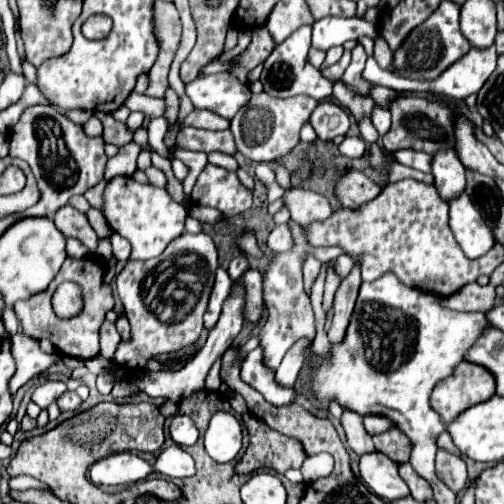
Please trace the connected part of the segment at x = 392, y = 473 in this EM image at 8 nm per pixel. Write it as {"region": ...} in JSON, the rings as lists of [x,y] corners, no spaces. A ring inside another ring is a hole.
{"region":[[[367,453],[359,461],[359,475],[381,499],[403,499],[409,497],[407,483],[397,473],[397,463],[381,453]]]}

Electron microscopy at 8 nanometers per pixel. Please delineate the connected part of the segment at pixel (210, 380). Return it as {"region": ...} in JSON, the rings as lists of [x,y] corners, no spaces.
{"region":[[[219,358],[213,364],[206,377],[205,389],[207,389],[207,391],[219,391],[219,387],[221,385],[220,370],[221,370],[221,358]]]}

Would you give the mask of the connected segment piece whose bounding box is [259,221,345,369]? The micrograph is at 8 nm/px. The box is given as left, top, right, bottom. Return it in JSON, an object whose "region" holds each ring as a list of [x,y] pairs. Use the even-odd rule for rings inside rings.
{"region":[[[289,221],[293,237],[295,237],[295,247],[289,253],[277,253],[271,259],[271,265],[263,277],[263,293],[265,293],[265,301],[269,305],[269,319],[263,325],[263,329],[259,331],[259,347],[263,349],[263,363],[269,369],[277,369],[283,355],[289,351],[289,347],[301,339],[313,339],[315,337],[315,319],[313,319],[313,311],[311,311],[311,303],[309,297],[303,289],[303,275],[301,275],[301,267],[303,267],[303,259],[305,253],[313,253],[317,259],[321,261],[329,261],[329,259],[337,259],[339,255],[345,253],[343,247],[319,247],[313,249],[307,239],[305,239],[305,229],[299,223]]]}

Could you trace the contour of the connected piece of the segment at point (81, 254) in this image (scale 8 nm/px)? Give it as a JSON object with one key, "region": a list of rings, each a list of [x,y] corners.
{"region":[[[67,239],[67,255],[73,259],[85,259],[89,257],[89,249],[85,245],[81,245],[81,241],[77,239]]]}

